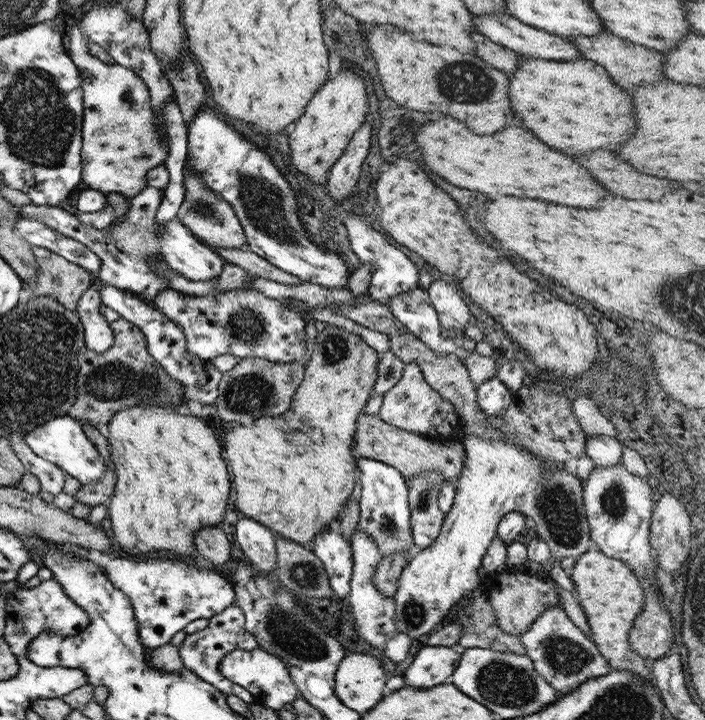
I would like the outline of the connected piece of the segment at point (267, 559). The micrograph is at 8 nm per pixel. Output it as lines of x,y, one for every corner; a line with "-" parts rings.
237,518
235,542
252,565
260,571
273,570
276,563
276,548
271,531
249,518

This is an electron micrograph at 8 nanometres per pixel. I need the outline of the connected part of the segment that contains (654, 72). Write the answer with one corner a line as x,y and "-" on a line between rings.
603,31
593,36
570,38
568,41
575,45
575,48
580,52
581,58
602,66
616,85
639,86
665,79
665,76
662,74
664,56
660,51
627,42
617,38
615,35
611,35
609,32

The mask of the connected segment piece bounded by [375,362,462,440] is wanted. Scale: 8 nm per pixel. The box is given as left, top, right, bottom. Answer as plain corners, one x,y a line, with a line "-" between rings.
416,362
404,365
399,381
378,399
381,402
376,416
391,426
417,434
417,436
425,436
429,440
435,438
449,440
449,434
455,428
462,428
453,405
426,384

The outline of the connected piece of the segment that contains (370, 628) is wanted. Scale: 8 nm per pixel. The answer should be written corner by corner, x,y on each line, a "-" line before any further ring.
359,527
354,528
354,533
350,536
353,566
349,583
350,589
345,601
349,605
349,612
351,612
353,620
355,620
352,624
355,626
354,633
367,644
371,644
371,648
377,650
383,660
389,660
396,665
408,655
412,640
407,633
399,632
394,627
395,603
393,596
382,595
374,585
372,578
381,559
375,541
368,534
362,533

